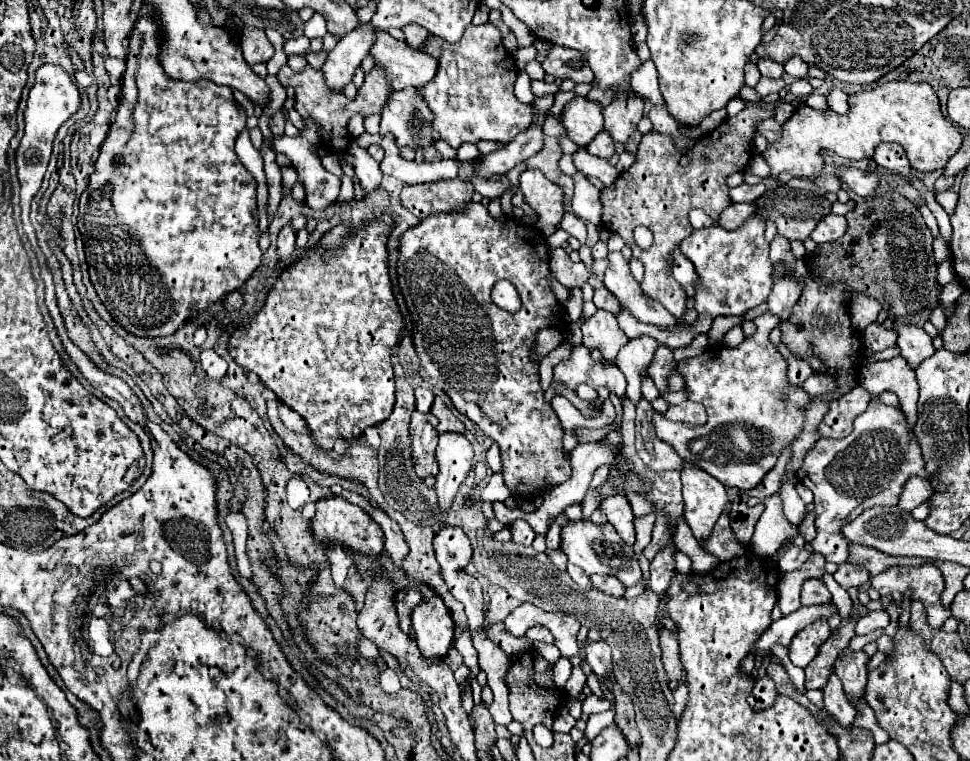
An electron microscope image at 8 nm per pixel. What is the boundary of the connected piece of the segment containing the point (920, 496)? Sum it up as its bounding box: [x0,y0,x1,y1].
[898,475,932,511]

